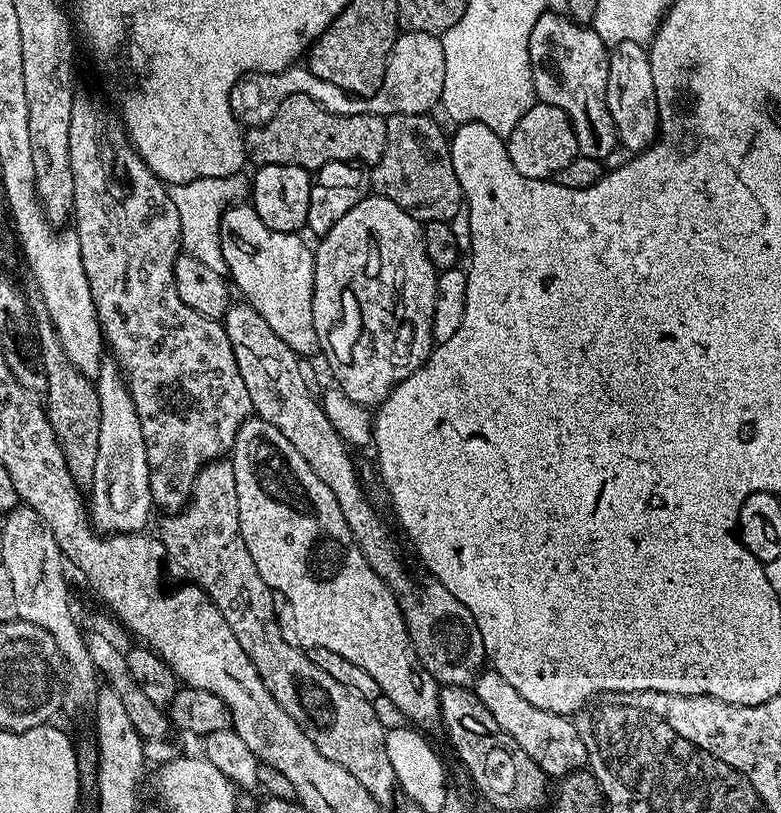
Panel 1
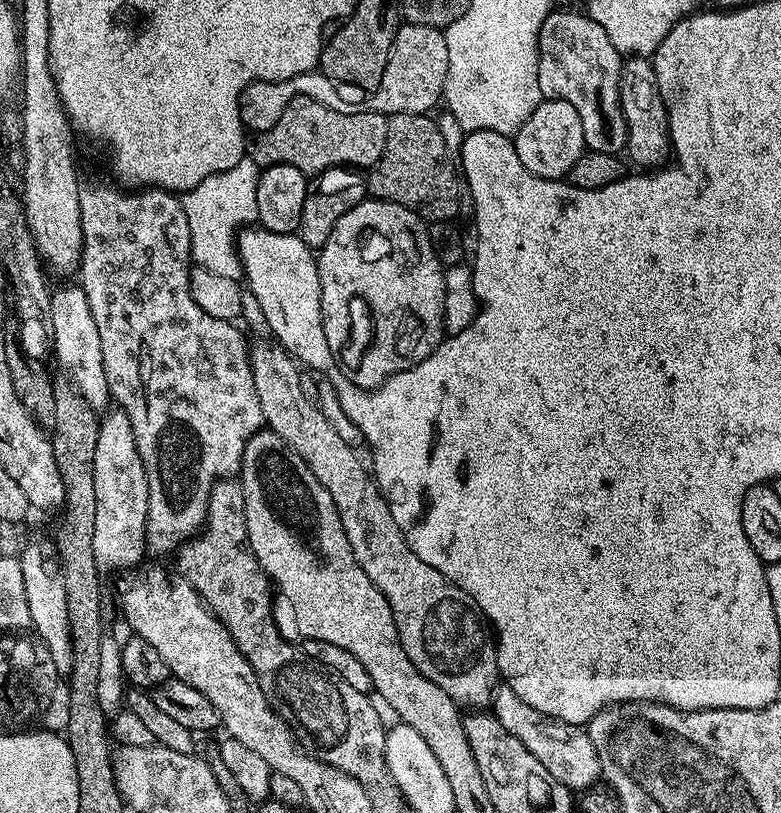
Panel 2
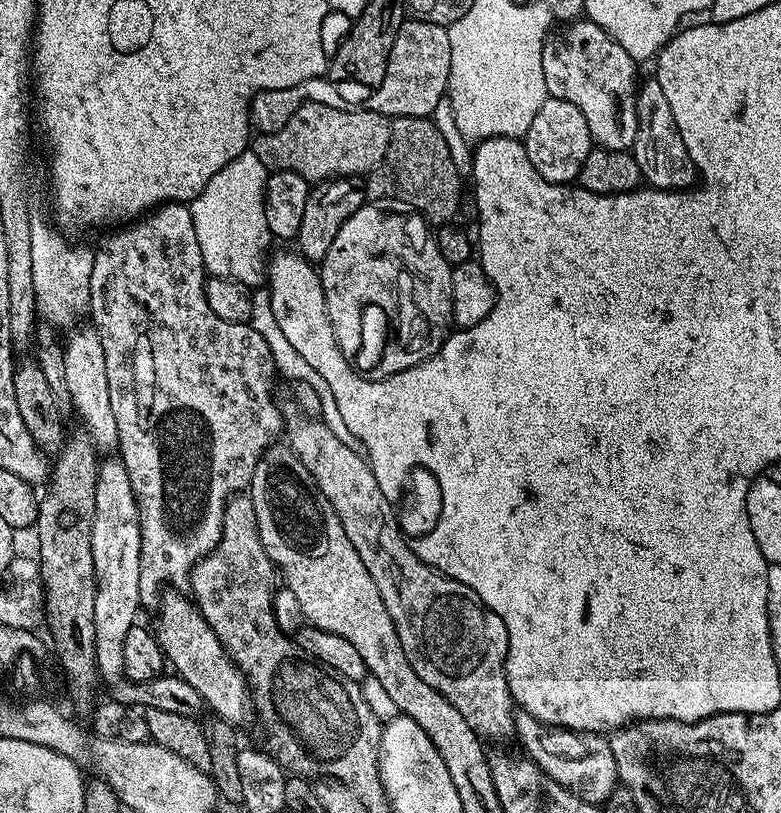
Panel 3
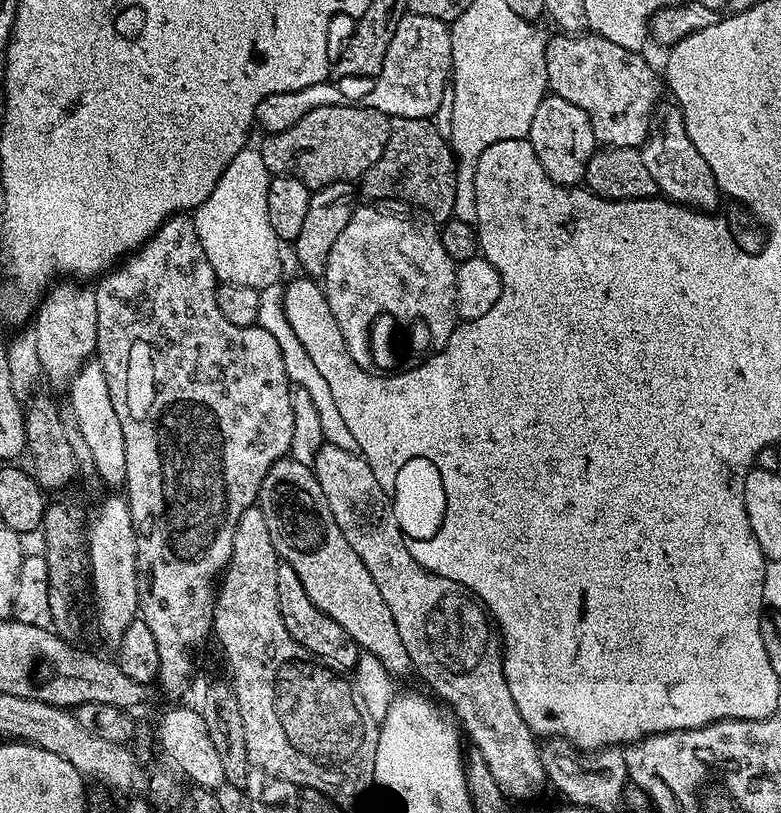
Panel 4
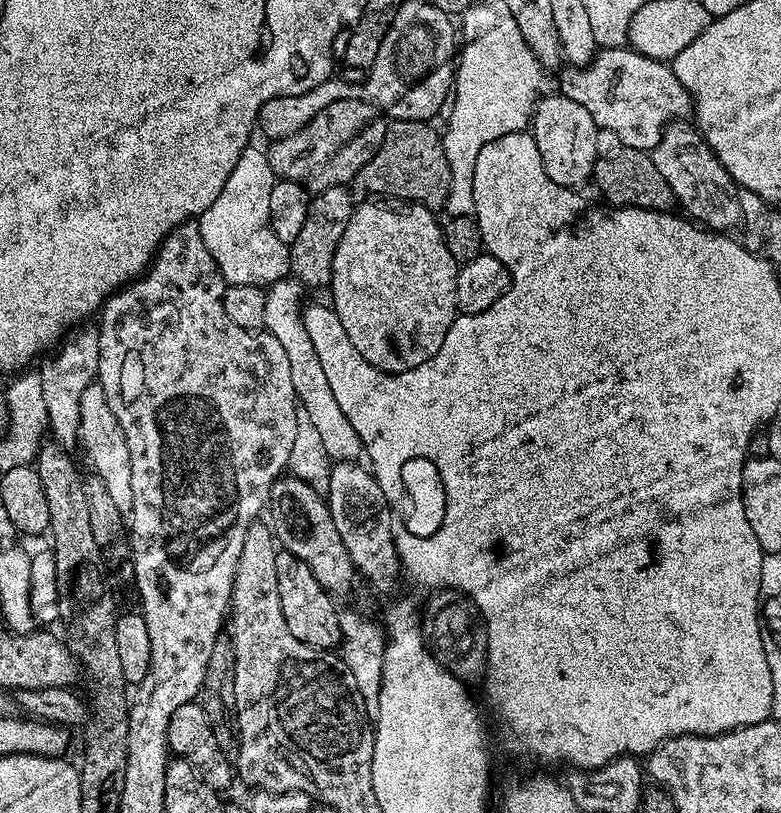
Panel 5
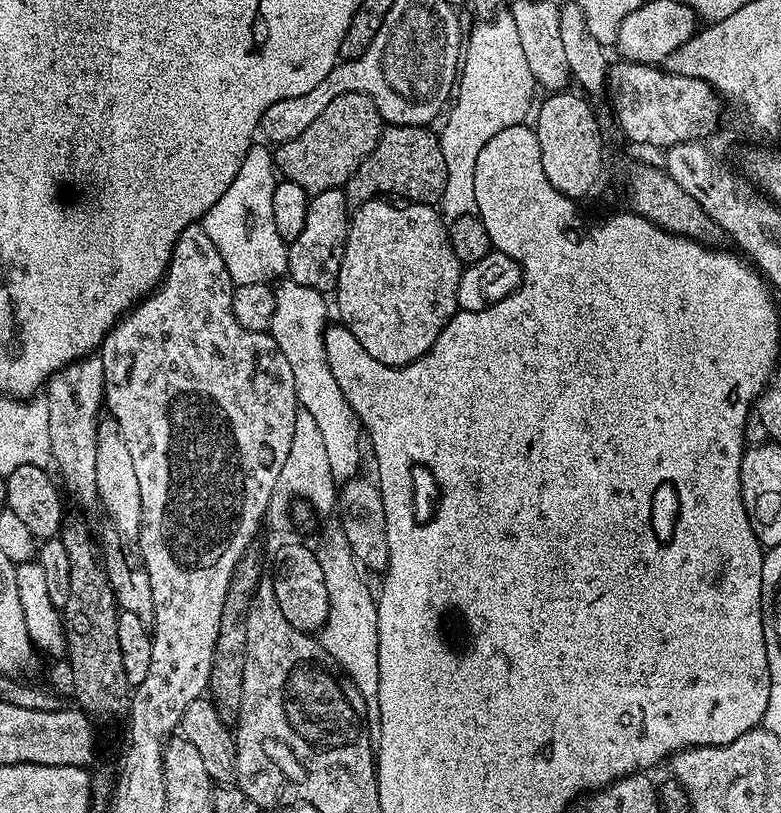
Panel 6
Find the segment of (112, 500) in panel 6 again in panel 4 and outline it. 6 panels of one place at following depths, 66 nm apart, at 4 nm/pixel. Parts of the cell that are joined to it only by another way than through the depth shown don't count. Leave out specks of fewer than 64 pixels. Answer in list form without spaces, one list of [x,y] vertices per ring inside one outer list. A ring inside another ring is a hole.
[[[99,359],[85,362],[66,388],[66,400],[75,411],[80,430],[87,445],[90,446],[98,474],[105,485],[123,485],[126,478],[126,438],[122,438],[122,422],[118,422],[118,413],[114,411],[114,402],[110,402],[110,390],[106,386],[106,374]]]

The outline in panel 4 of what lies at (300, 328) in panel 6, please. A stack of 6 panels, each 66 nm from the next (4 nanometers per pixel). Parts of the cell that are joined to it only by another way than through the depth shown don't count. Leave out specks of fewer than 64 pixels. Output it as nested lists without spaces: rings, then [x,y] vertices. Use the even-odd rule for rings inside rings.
[[[283,283],[260,289],[256,324],[266,329],[270,334],[274,334],[274,338],[278,342],[278,350],[282,350],[282,362],[286,366],[286,374],[289,381],[295,387],[306,390],[310,394],[311,401],[314,402],[314,407],[318,410],[318,419],[321,422],[323,439],[342,450],[359,452],[358,441],[356,441],[354,434],[350,434],[350,430],[346,427],[346,422],[342,419],[342,413],[338,410],[338,406],[334,402],[334,397],[330,394],[330,386],[326,383],[326,378],[322,378],[322,374],[318,374],[318,369],[314,366],[314,361],[310,359],[310,354],[306,354],[305,348],[302,347],[302,342],[298,342],[298,337],[294,334],[294,330],[291,329],[290,322],[286,322],[284,290],[285,285]]]

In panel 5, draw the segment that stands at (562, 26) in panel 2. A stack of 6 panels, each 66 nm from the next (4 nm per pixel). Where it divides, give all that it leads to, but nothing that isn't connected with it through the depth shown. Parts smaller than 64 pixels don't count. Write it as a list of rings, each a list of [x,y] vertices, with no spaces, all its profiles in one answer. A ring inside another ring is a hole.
[[[629,46],[600,48],[585,68],[568,66],[560,74],[559,95],[570,98],[570,102],[578,102],[578,106],[586,106],[586,111],[590,118],[594,118],[597,129],[604,131],[605,128],[616,139],[615,143],[625,148],[651,153],[652,149],[658,146],[668,126],[688,118],[692,108],[694,109],[691,94],[686,90],[686,86],[682,86],[682,82],[678,82],[665,61],[647,57]]]

